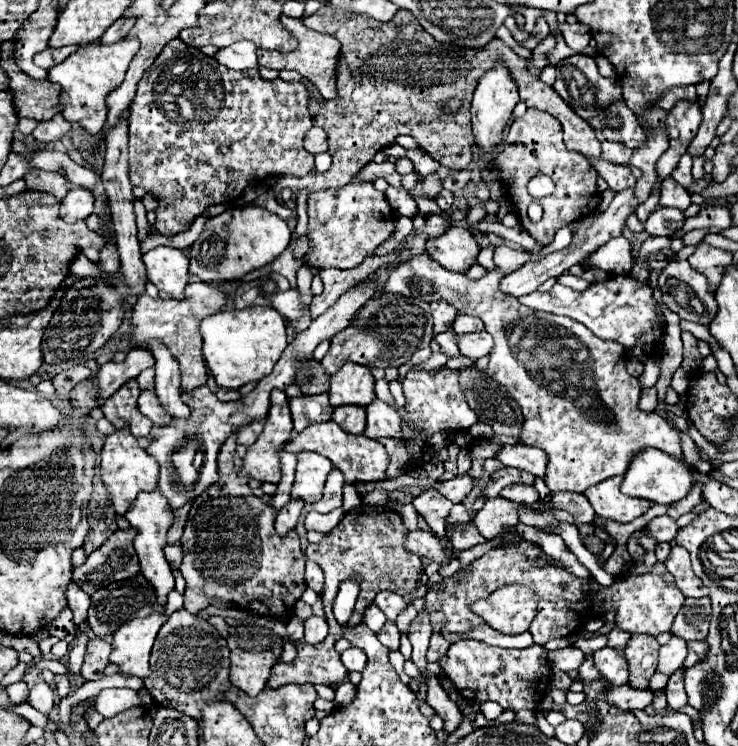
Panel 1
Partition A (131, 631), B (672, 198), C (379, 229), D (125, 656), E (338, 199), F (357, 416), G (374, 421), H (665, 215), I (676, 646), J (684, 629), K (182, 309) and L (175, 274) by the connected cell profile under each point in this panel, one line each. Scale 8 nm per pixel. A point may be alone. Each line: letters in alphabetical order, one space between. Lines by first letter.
A D
B
C E
F
G
H
I
J
K
L

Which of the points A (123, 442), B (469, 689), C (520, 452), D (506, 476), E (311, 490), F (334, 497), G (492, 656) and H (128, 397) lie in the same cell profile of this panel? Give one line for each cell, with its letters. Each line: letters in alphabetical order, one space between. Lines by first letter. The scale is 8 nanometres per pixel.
A
B G
C
D
E
F
H

